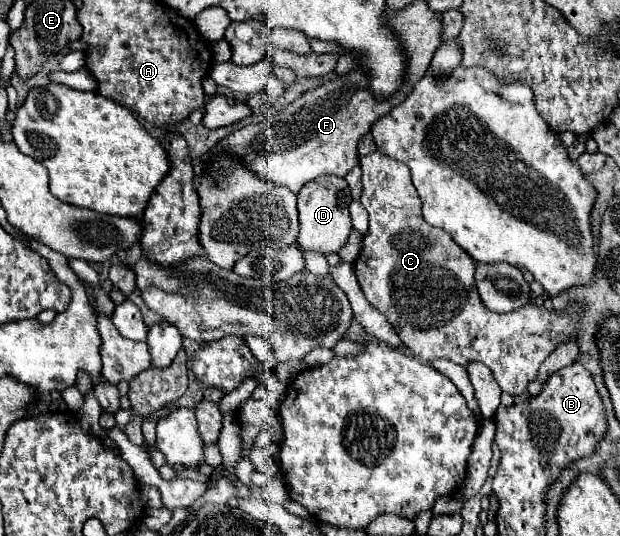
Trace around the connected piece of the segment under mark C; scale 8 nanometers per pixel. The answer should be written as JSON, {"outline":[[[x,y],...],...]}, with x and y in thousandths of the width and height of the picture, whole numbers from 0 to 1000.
{"outline":[[[600,284],[581,295],[584,310],[584,381],[594,392],[597,418],[584,444],[584,466],[571,489],[571,507],[577,530],[600,575],[623,590],[629,608],[639,616],[652,646],[665,657],[668,668],[694,679],[703,668],[719,668],[732,679],[755,683],[758,675],[777,675],[787,683],[810,724],[823,739],[835,739],[848,731],[855,709],[865,705],[868,683],[881,664],[897,649],[900,638],[919,634],[935,604],[935,593],[916,578],[906,590],[894,590],[877,571],[848,567],[819,586],[790,582],[771,552],[765,534],[765,485],[726,444],[723,433],[694,422],[677,399],[677,369],[661,336],[661,317],[655,306],[616,287]]]}

